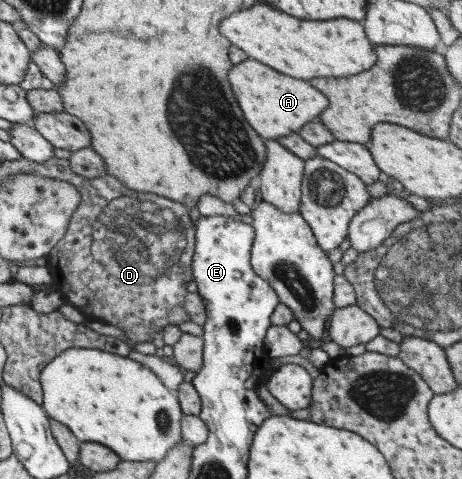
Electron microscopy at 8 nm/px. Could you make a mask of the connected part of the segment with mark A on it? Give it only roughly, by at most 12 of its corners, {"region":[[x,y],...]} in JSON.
{"region":[[246,59],[228,71],[263,139],[296,133],[328,105],[308,83]]}

